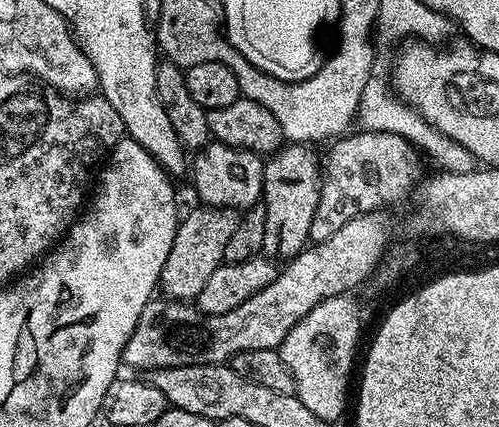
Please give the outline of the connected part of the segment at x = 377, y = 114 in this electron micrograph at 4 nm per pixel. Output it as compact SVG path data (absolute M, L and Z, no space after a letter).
M383 55L376 56L375 68L369 83L365 83L357 121L358 124L363 124L360 126L369 133L401 135L410 145L414 145L416 149L422 151L426 160L428 162L431 160L440 170L449 173L468 173L473 167L472 155L469 151L465 151L465 147L461 147L455 141L449 140L444 133L437 131L437 127L433 127L416 109L411 108L407 102L392 92L389 88L389 61L386 61Z

